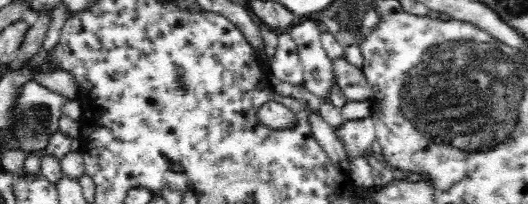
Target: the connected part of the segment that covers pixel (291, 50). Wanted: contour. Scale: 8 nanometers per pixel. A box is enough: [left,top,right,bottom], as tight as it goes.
[271,33,304,84]

